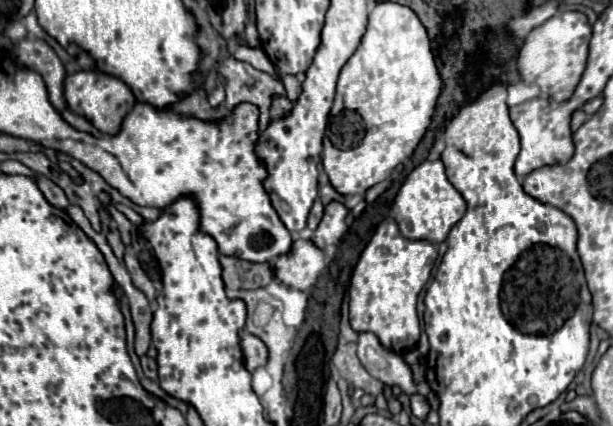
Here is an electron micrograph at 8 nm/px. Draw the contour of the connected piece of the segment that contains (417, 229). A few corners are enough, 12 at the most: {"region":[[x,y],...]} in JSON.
{"region":[[440,160],[408,174],[392,212],[404,238],[440,244],[466,200]]}

